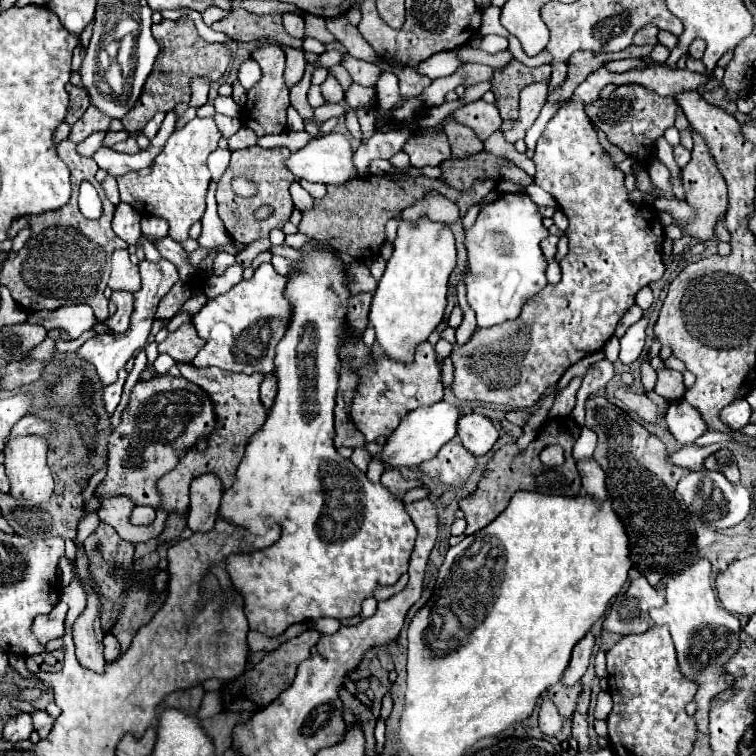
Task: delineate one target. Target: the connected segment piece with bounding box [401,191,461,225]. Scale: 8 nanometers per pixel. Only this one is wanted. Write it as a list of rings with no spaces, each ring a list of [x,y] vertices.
[[[429,191],[425,197],[417,199],[413,207],[407,207],[403,213],[401,213],[401,219],[407,219],[407,221],[417,221],[419,217],[429,217],[431,221],[441,221],[441,223],[455,223],[461,215],[459,215],[459,207],[457,203],[453,203],[451,199],[443,197],[441,193],[437,191]]]

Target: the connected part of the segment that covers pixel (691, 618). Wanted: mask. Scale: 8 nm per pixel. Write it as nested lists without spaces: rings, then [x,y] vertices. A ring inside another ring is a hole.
[[[697,559],[683,573],[671,577],[665,583],[665,605],[649,609],[649,617],[655,625],[669,625],[681,673],[699,683],[699,691],[695,695],[699,709],[695,717],[697,729],[707,735],[709,701],[731,685],[731,677],[723,675],[723,665],[733,657],[733,653],[737,653],[741,631],[739,619],[719,603],[717,591],[711,583],[711,563],[707,559]]]

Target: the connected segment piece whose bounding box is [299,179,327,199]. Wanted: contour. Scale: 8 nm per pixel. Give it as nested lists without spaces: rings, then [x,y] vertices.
[[[305,179],[299,180],[301,186],[311,195],[312,198],[322,198],[326,194],[326,185],[320,183],[312,183]]]

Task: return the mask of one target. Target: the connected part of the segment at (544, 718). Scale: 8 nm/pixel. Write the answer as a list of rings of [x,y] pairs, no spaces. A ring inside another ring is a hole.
[[[545,695],[543,697],[543,703],[541,703],[541,709],[539,709],[539,729],[545,733],[545,735],[557,735],[561,731],[561,717],[557,713],[557,707],[555,703]]]

